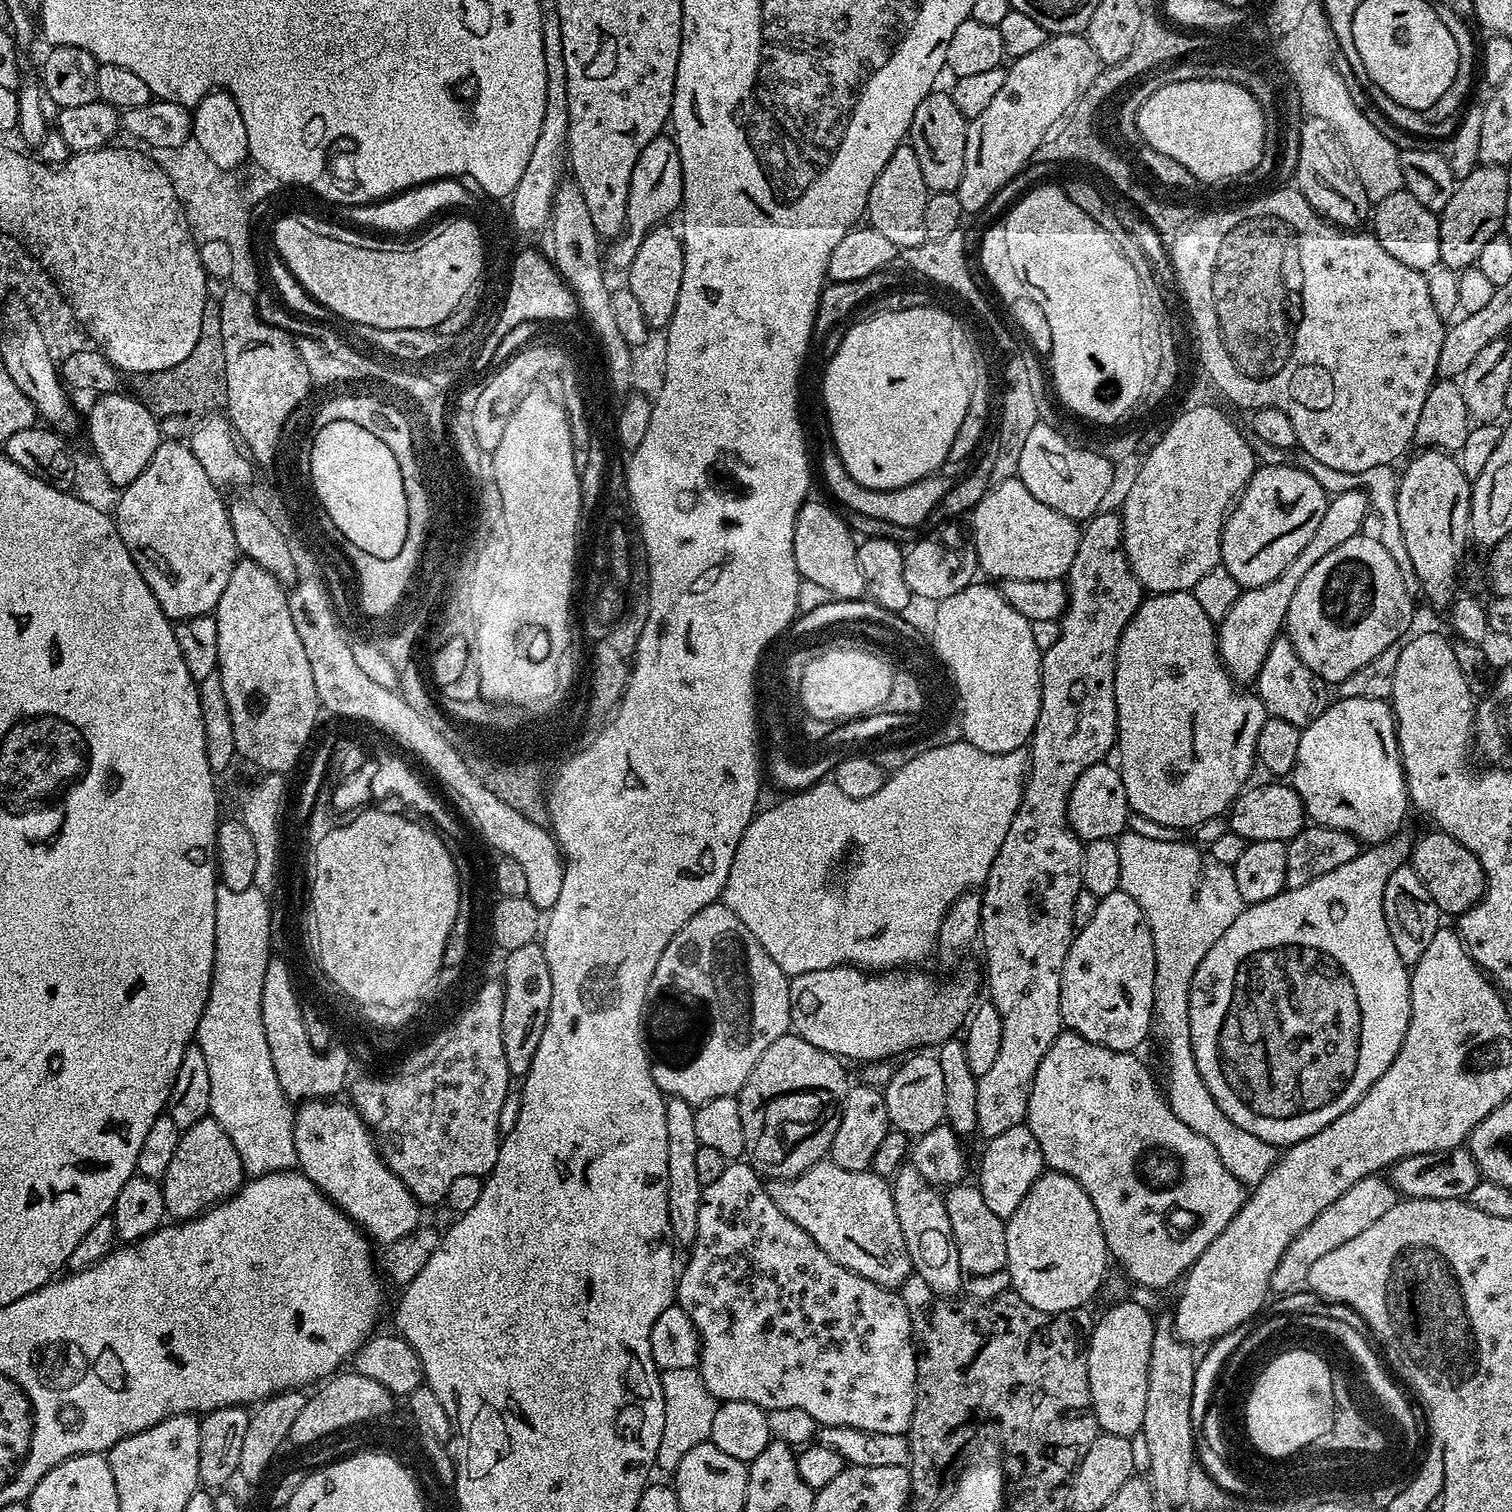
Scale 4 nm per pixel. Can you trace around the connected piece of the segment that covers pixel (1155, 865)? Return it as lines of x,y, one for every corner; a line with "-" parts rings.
1125,830
1115,839
1118,846
1120,868
1119,891
1130,894
1130,898
1134,898
1134,902
1138,902
1138,906
1142,906
1142,914
1146,914
1146,922
1150,926
1150,934
1154,938
1154,962
1156,963
1156,973
1154,974
1154,1002
1156,1003
1154,1032
1155,1035
1160,1035
1160,1044
1164,1047
1164,1064
1168,1067
1168,1088
1166,1084
1168,1105
1170,1110
1174,1110
1176,1117
1182,1122
1186,1122
1186,1126
1190,1126
1190,1130
1194,1130
1194,1134
1206,1138
1206,1142
1210,1142
1210,1146
1214,1146
1214,1150
1218,1150
1218,1158
1222,1158
1222,1166
1226,1166
1226,1170
1231,1176
1238,1178
1238,1182
1242,1185
1255,1186
1258,1182
1262,1182
1262,1178
1266,1178
1266,1174
1276,1165
1278,1159
1277,1145
1262,1142
1262,1138
1254,1138
1254,1134
1242,1130
1242,1126
1234,1126
1234,1122
1230,1122
1230,1118
1226,1118
1226,1114
1222,1114
1222,1110
1218,1110
1218,1102
1214,1102
1214,1094
1210,1094
1210,1090
1206,1090
1206,1082
1202,1082
1202,1074
1198,1074
1198,1062
1194,1062
1194,1050
1190,1042
1190,986
1194,982
1194,974
1198,970
1202,958
1206,958
1206,954
1210,954
1210,946
1214,946
1214,942
1218,942
1218,938
1222,938
1222,934
1226,934
1226,930
1230,930
1234,918
1238,918
1238,914
1242,914
1242,910
1246,906
1244,899
1242,894
1238,894
1238,885
1234,883
1234,874
1231,867
1226,864
1219,864
1205,849
1203,852
1202,849
1195,848
1194,845
1187,844
1184,840
1159,840
1156,836
1143,836
1140,832
1132,831

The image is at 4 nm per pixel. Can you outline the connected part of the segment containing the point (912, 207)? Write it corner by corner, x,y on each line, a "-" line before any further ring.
911,143
899,144
894,154
890,154
890,162
882,166
882,174
874,178
874,186
870,186
867,223
878,230
878,234
894,242
897,250
918,246
926,240
925,215
929,195
926,178
922,178
922,169
918,166
918,154
914,154

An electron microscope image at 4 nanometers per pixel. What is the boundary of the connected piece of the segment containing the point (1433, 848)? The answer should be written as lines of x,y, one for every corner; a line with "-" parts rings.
1431,831
1413,843
1410,866
1418,878
1422,878
1426,890
1430,890
1430,898
1434,898
1440,913
1445,917
1459,918
1484,897
1484,871
1478,858
1474,858
1474,854
1470,854
1462,842
1445,832

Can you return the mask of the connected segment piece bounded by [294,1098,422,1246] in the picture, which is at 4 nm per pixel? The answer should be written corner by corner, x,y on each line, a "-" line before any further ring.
336,1098
305,1100
295,1109
296,1163
299,1171
303,1172
306,1178
310,1178
310,1182
314,1182
314,1186
318,1186
321,1192
339,1206
358,1227
364,1229
377,1245
380,1243
380,1246
387,1246
421,1227
422,1205
412,1197
406,1185
384,1165
384,1159
380,1157
380,1150
373,1134
364,1124
364,1119
356,1113
356,1109
351,1103
339,1104
338,1101

